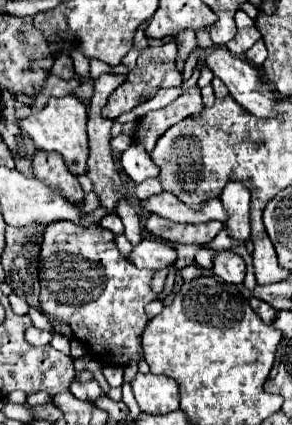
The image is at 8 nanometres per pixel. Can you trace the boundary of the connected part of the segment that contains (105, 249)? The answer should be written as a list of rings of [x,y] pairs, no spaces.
[[[57,221],[49,223],[43,231],[39,251],[39,285],[41,285],[39,307],[45,315],[61,319],[65,325],[69,325],[73,337],[81,341],[85,349],[93,355],[93,359],[99,361],[101,365],[127,367],[129,363],[143,359],[141,333],[149,321],[145,315],[145,305],[157,299],[157,293],[153,293],[151,289],[153,277],[155,271],[137,269],[117,251],[109,229],[103,229],[99,225],[81,227],[71,221]]]

